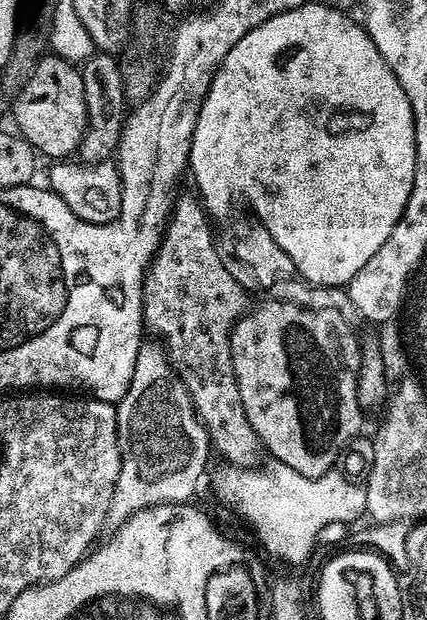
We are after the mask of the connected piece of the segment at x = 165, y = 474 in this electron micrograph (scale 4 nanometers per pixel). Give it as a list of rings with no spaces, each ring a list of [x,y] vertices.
[[[156,344],[144,345],[137,356],[137,364],[133,368],[133,380],[125,392],[125,396],[117,404],[115,412],[119,429],[119,451],[121,452],[121,472],[117,476],[117,484],[113,488],[113,500],[109,504],[109,512],[105,523],[108,531],[114,532],[137,512],[150,506],[174,502],[186,503],[195,494],[199,486],[199,477],[207,466],[207,457],[212,457],[211,438],[203,426],[203,421],[193,408],[193,400],[185,388],[182,378],[175,373],[171,359],[167,357],[164,347]]]

